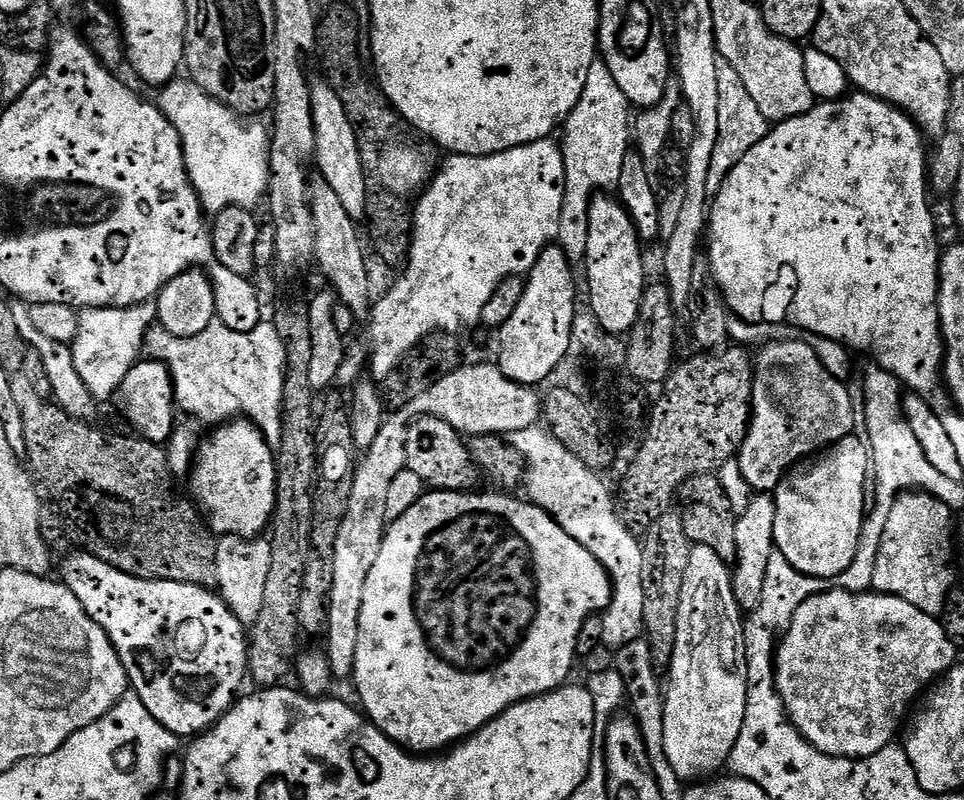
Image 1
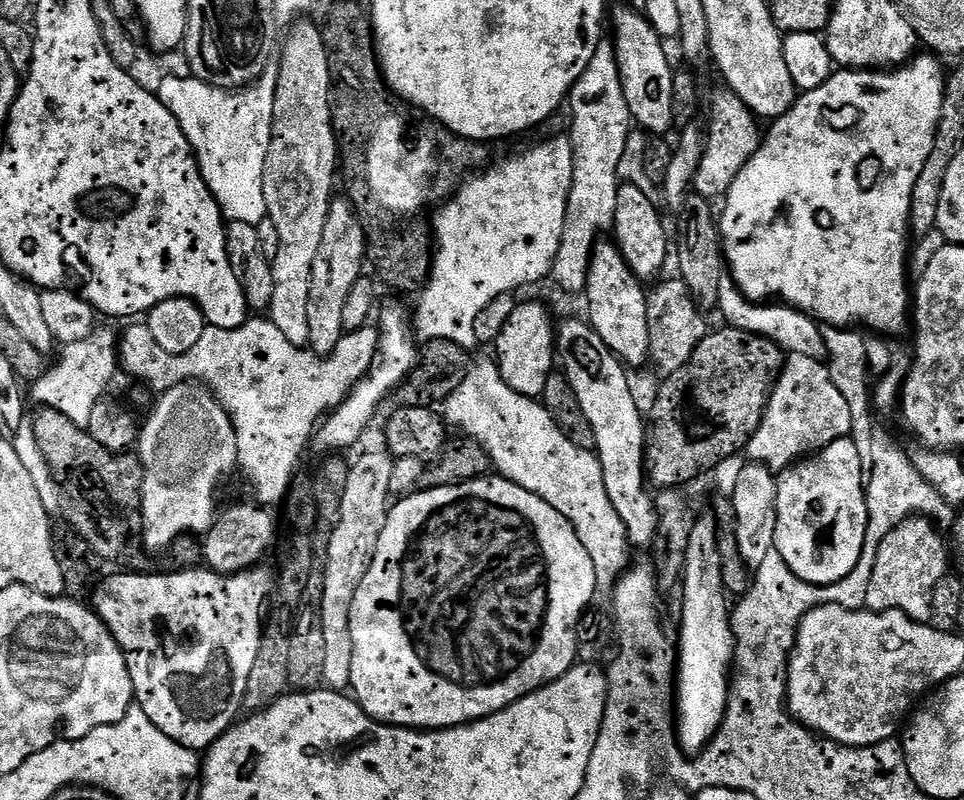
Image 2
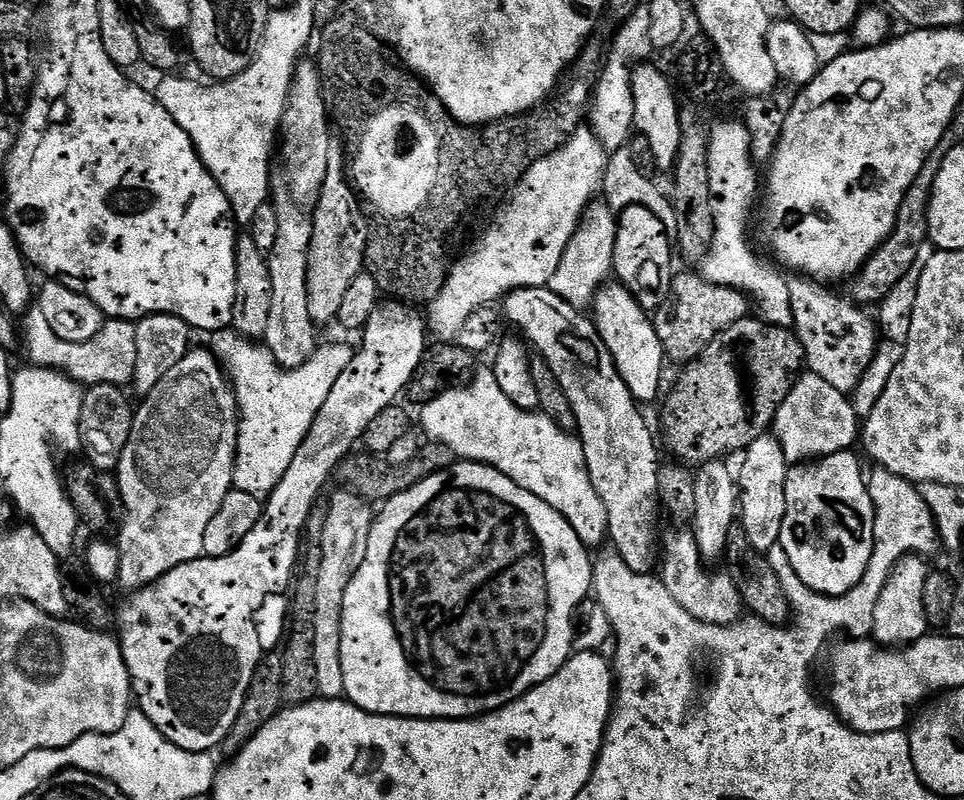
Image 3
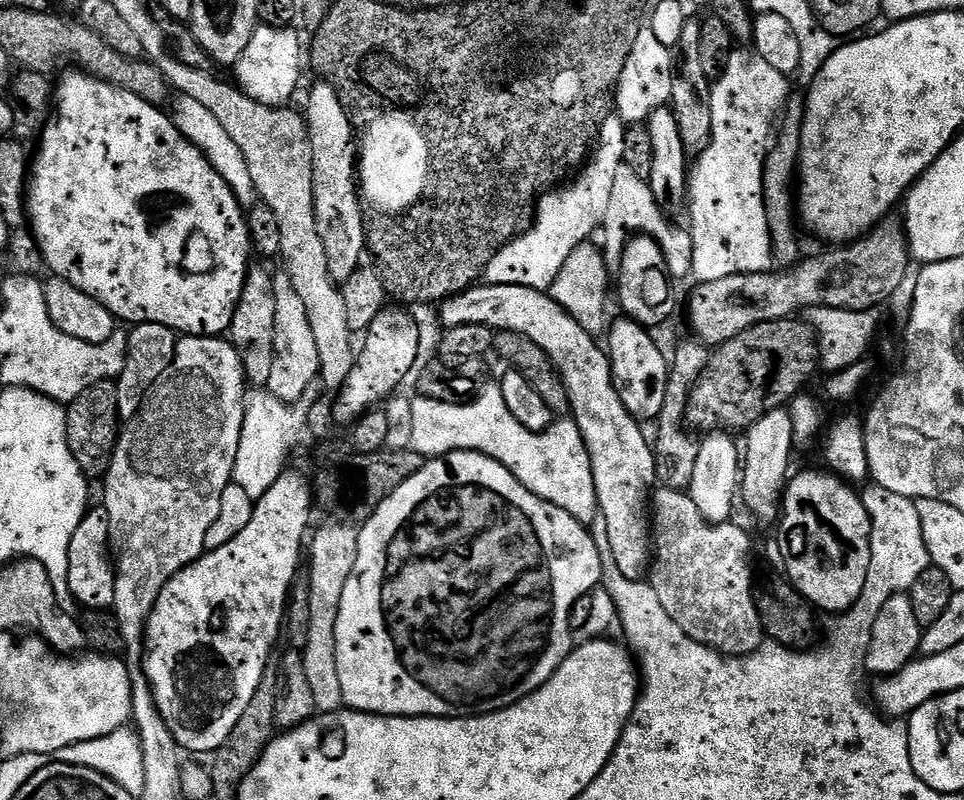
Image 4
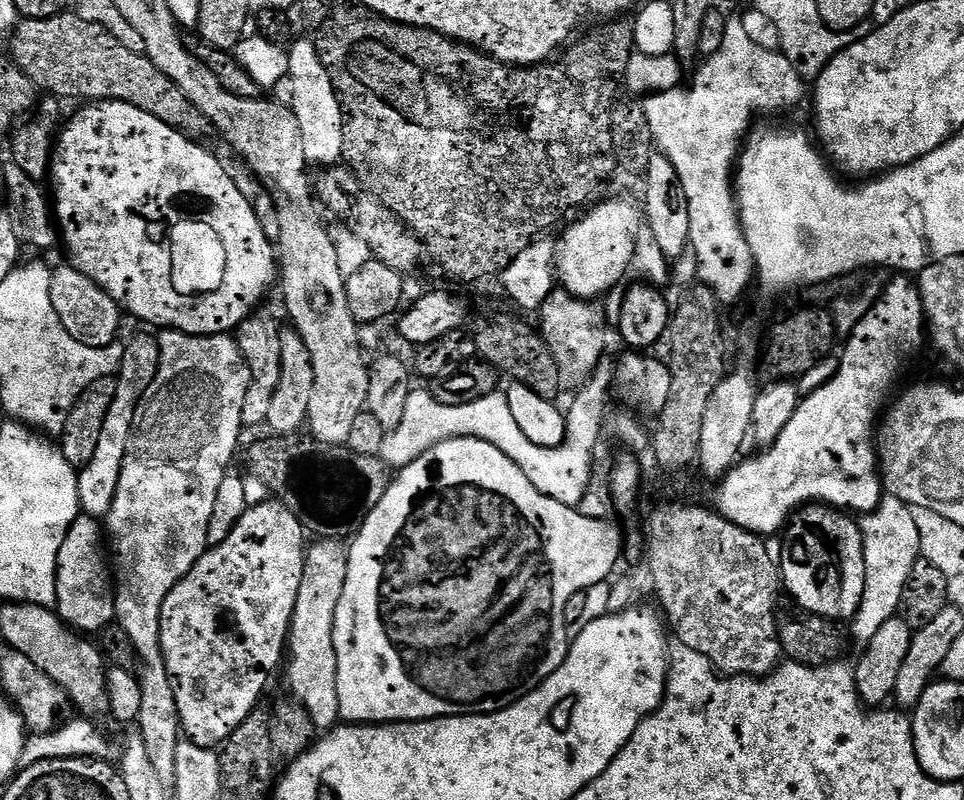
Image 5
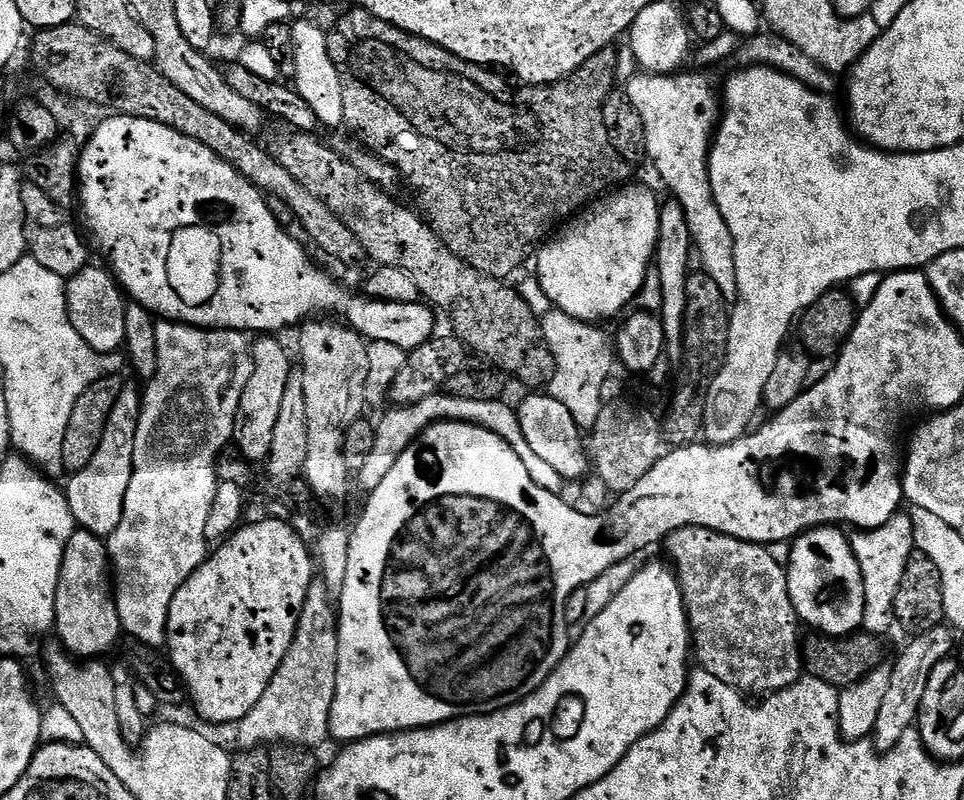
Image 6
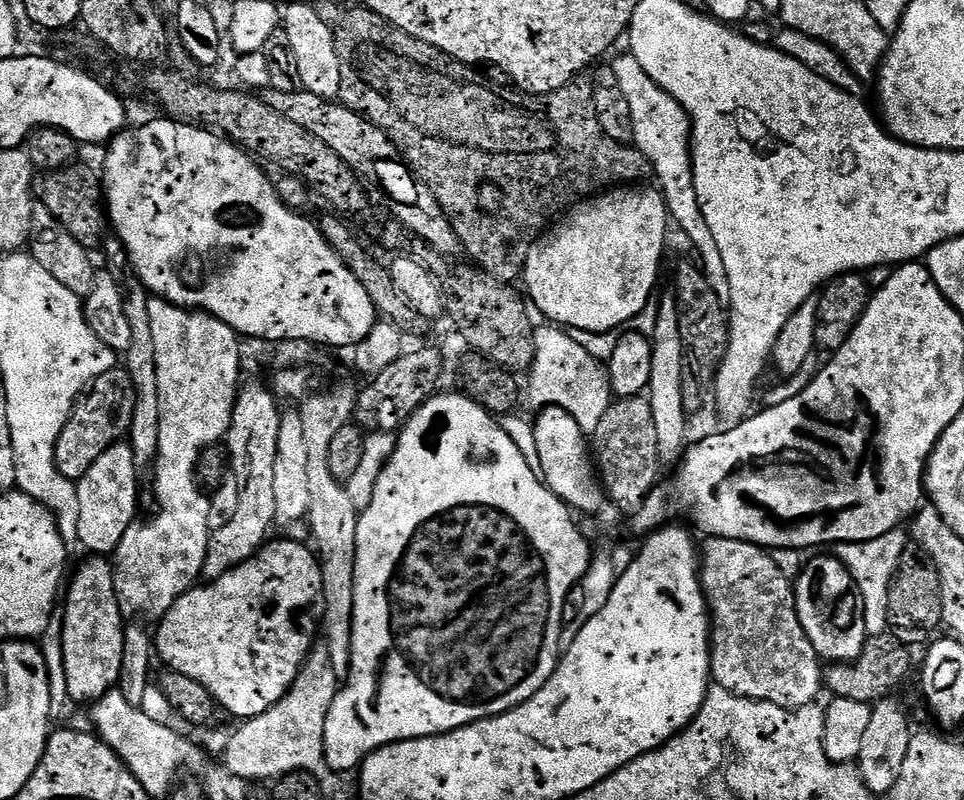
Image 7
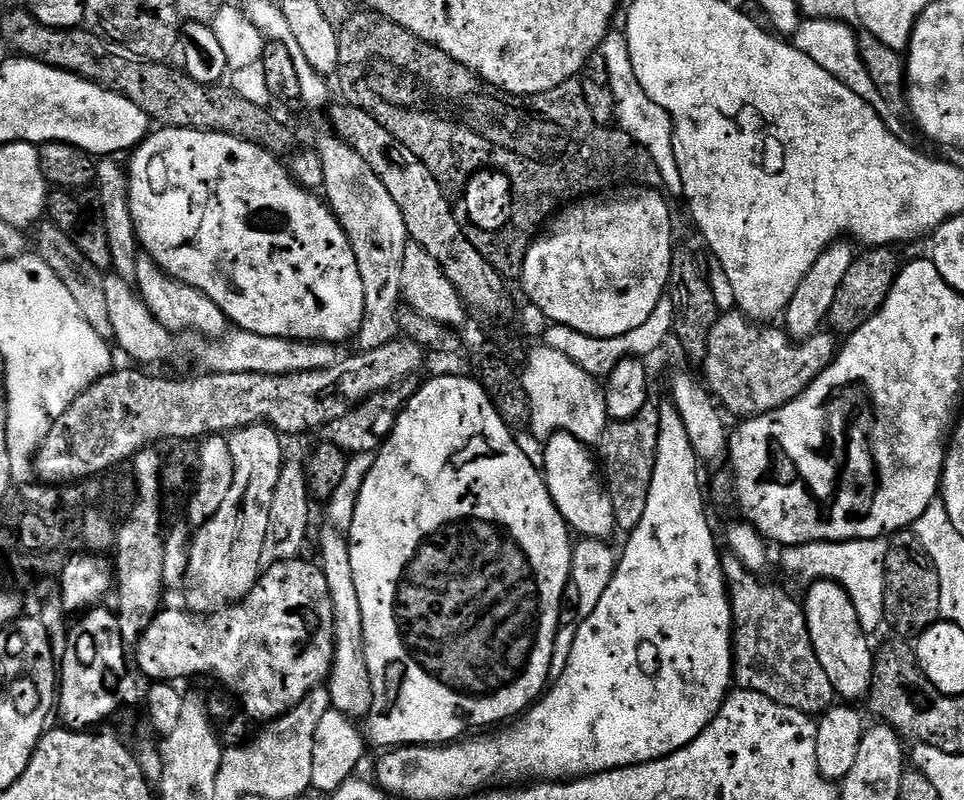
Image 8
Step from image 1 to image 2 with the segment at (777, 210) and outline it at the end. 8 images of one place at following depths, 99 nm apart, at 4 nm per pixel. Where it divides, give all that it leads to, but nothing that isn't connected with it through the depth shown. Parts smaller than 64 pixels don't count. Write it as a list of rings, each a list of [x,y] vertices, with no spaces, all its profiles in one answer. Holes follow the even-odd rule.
[[[932,54],[917,55],[903,66],[891,70],[836,70],[831,78],[822,82],[818,90],[797,95],[796,104],[786,114],[771,121],[772,128],[760,141],[760,148],[746,162],[746,166],[734,178],[723,197],[724,213],[719,213],[718,225],[723,259],[732,281],[740,287],[744,297],[753,302],[768,302],[775,298],[797,312],[811,316],[816,322],[833,328],[869,328],[881,337],[896,336],[910,324],[910,280],[908,284],[908,240],[910,229],[910,194],[914,194],[914,182],[934,150],[934,138],[938,130],[938,118],[942,114],[942,98],[946,83],[946,68]]]

